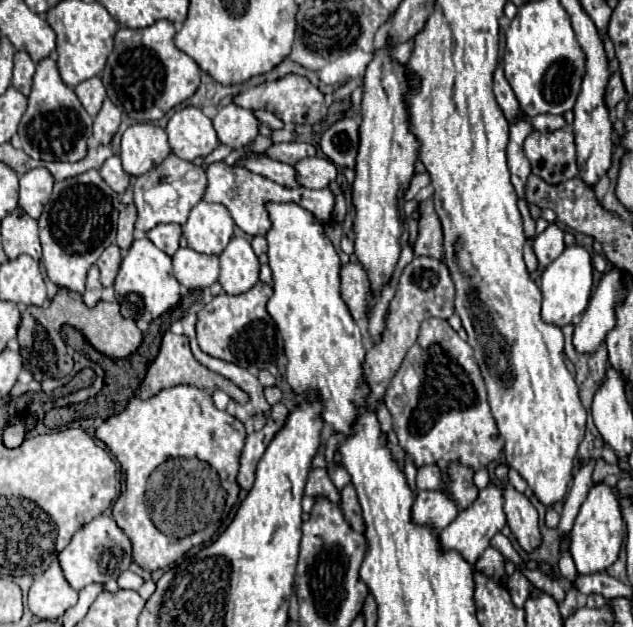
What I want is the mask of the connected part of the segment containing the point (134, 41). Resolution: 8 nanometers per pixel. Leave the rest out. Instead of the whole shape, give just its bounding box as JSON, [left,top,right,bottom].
[101,20,201,122]

